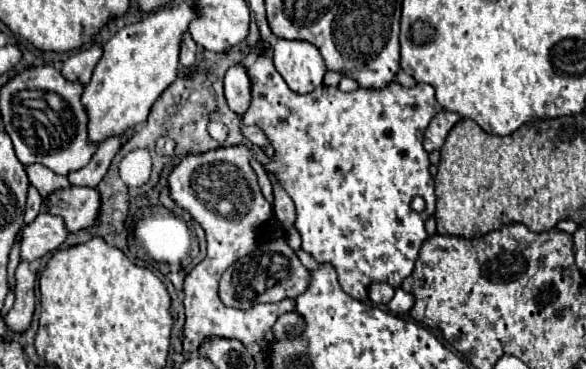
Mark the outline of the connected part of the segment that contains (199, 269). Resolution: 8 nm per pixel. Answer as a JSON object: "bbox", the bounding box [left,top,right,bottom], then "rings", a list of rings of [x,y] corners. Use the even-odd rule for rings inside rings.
{"bbox":[169,146,293,352],"rings":[[[243,146],[217,148],[199,156],[185,156],[175,170],[169,174],[171,198],[177,206],[185,208],[205,230],[207,234],[207,258],[199,262],[193,272],[185,278],[185,336],[183,348],[187,352],[197,352],[205,336],[235,338],[243,344],[261,342],[279,318],[279,314],[291,312],[293,300],[281,300],[275,304],[257,304],[249,310],[231,310],[225,308],[217,294],[217,284],[221,274],[239,258],[247,256],[257,248],[257,238],[253,226],[267,230],[271,218],[271,204],[263,198],[257,176],[249,164],[251,152]],[[213,168],[213,178],[211,178]]]}

